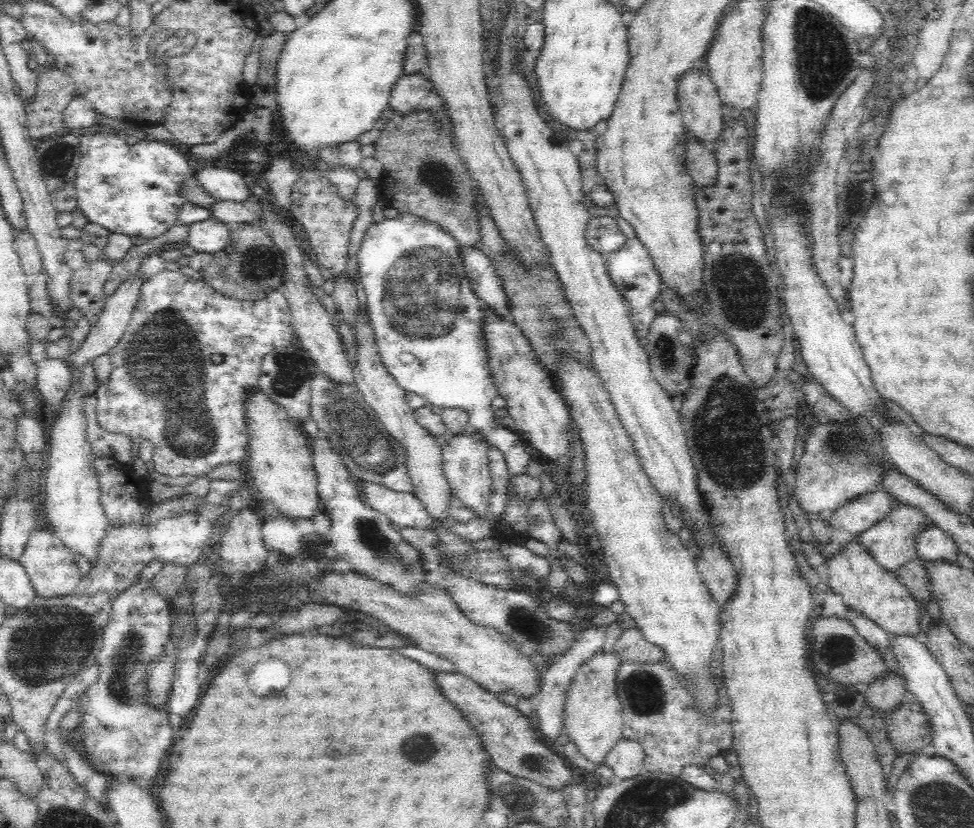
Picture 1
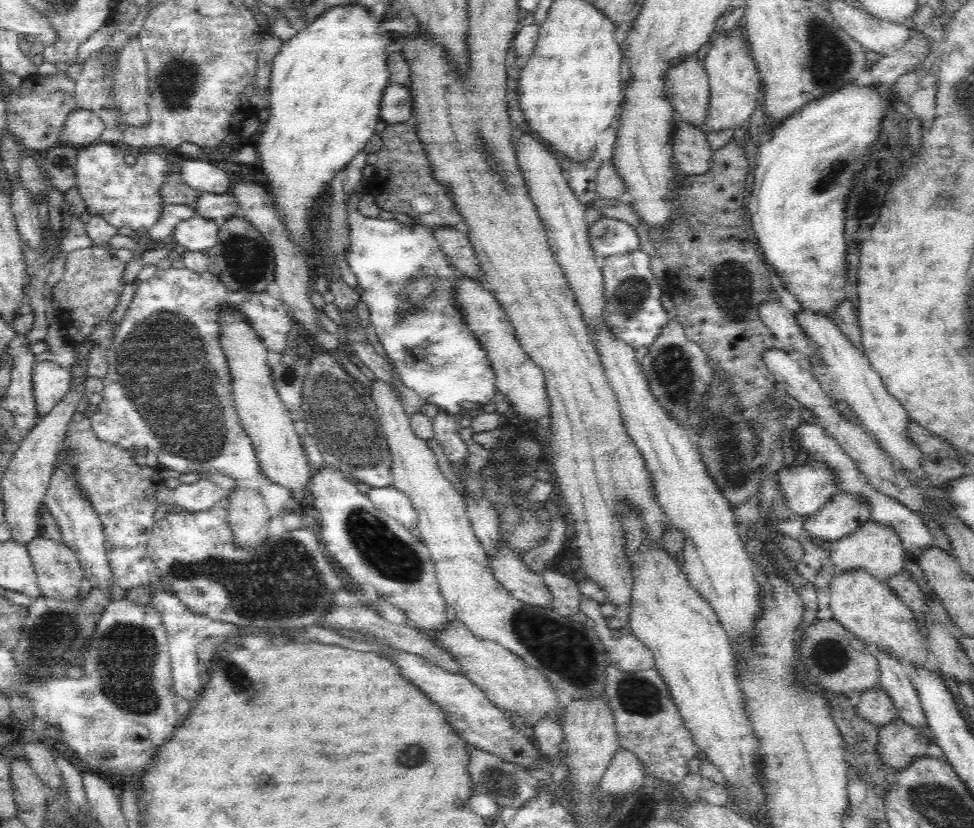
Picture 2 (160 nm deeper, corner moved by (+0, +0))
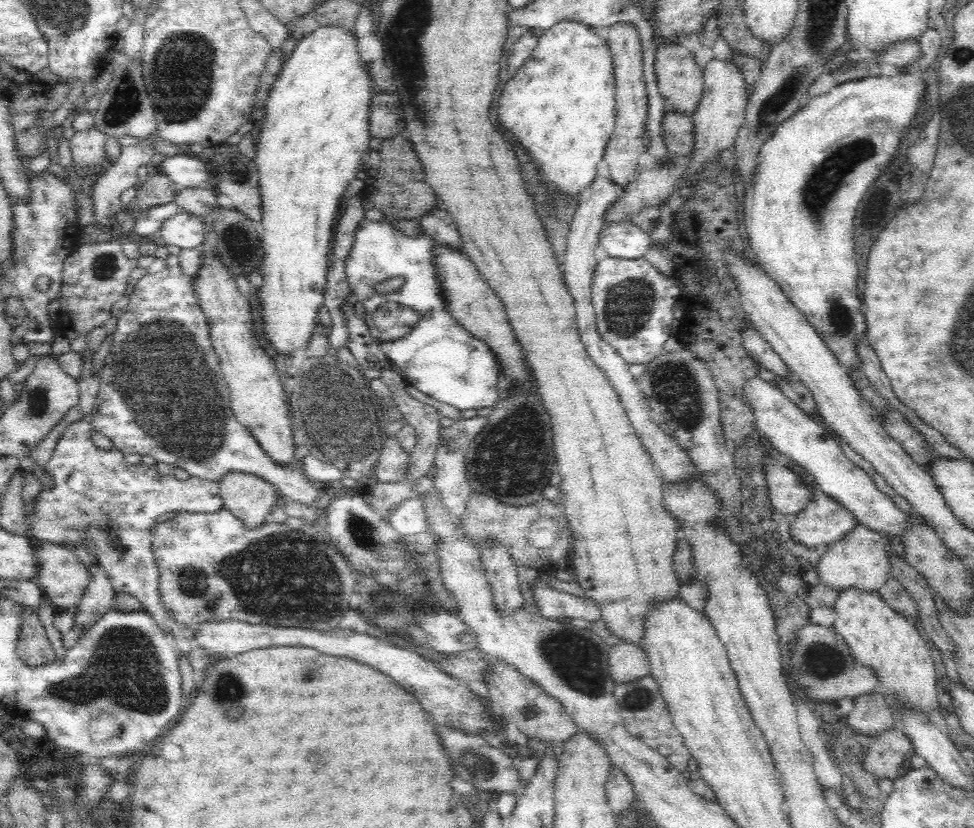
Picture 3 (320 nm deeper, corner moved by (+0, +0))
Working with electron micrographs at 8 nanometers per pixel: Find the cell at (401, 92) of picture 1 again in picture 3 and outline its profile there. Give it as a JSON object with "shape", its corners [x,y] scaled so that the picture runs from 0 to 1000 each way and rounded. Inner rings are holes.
{"shape":[[[386,112],[380,118],[378,155],[381,165],[392,170],[415,162],[409,117],[402,112]]]}

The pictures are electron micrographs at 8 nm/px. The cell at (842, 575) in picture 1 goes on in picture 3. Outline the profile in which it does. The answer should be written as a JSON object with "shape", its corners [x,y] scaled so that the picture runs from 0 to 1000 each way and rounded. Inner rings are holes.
{"shape":[[[869,711],[860,716],[856,732],[859,744],[854,756],[871,779],[877,798],[897,810],[914,853],[924,854],[932,861],[943,859],[953,871],[960,857],[969,862],[971,856],[963,848],[958,786],[940,762],[937,749],[930,748],[912,733],[900,715]]]}

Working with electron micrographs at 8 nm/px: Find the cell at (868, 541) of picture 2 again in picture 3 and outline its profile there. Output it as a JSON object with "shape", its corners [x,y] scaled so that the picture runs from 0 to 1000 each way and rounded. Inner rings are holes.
{"shape":[[[887,634],[877,636],[867,650],[851,657],[850,664],[844,667],[838,692],[848,709],[867,715],[869,711],[881,711],[888,716],[897,716],[910,705],[914,692],[914,659],[909,645],[896,641]]]}

